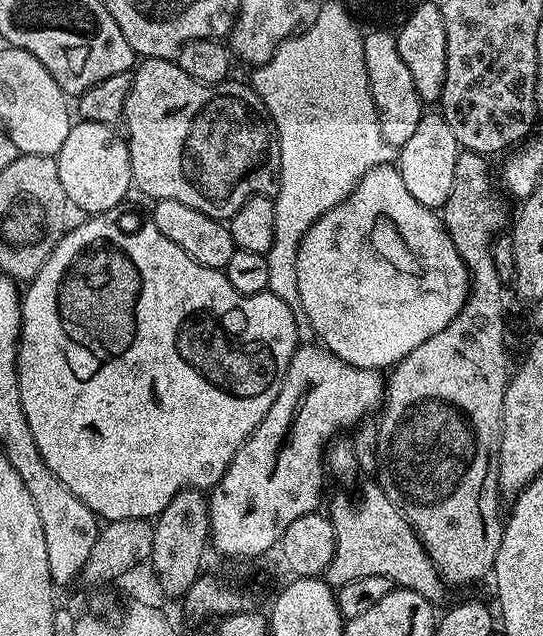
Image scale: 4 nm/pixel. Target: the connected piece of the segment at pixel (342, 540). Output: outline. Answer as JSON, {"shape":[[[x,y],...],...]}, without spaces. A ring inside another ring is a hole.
{"shape":[[[377,482],[364,484],[359,499],[336,496],[328,514],[336,529],[336,553],[332,553],[332,561],[324,573],[331,587],[348,585],[348,581],[356,581],[356,577],[388,577],[395,588],[415,591],[428,600],[438,601],[444,588],[442,576],[410,522],[388,501]]]}

